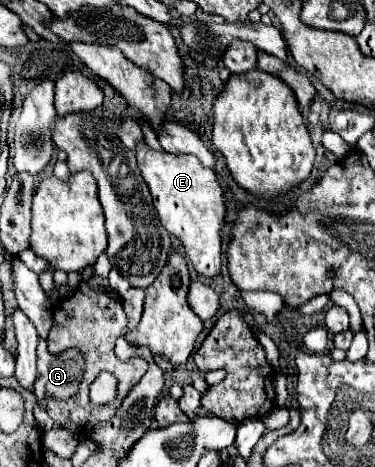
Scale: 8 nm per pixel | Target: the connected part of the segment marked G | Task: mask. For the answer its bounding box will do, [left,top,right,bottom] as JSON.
[35,341,83,399]

